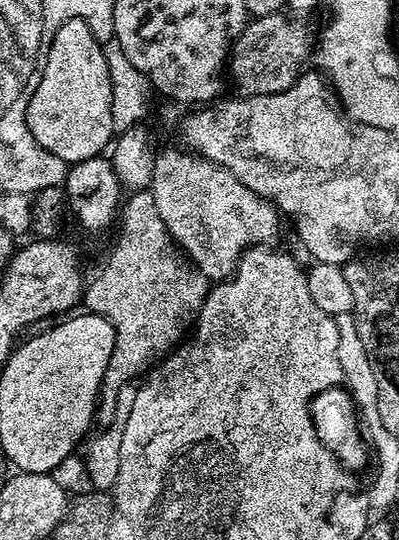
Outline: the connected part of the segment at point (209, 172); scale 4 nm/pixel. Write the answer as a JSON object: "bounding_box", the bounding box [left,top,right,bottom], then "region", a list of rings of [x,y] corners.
{"bounding_box":[148,149,279,280],"region":[[[185,149],[166,150],[154,160],[154,172],[148,187],[154,196],[156,212],[178,243],[183,254],[211,280],[225,280],[233,275],[245,250],[266,248],[278,234],[279,211],[252,192],[232,172],[213,166]]]}

